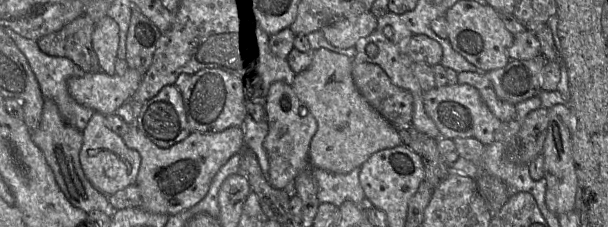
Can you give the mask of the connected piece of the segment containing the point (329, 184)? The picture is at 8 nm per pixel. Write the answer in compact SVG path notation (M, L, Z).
M359 168L347 174L335 174L323 169L313 169L317 183L317 200L330 203L338 208L346 201L351 201L363 209L373 205L366 198L359 181Z

